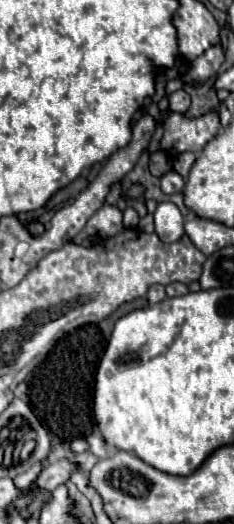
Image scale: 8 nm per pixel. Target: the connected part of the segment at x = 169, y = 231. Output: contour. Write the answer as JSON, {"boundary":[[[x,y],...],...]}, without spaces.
{"boundary":[[[159,203],[155,211],[155,233],[163,243],[173,243],[181,239],[183,231],[183,215],[175,203]]]}

